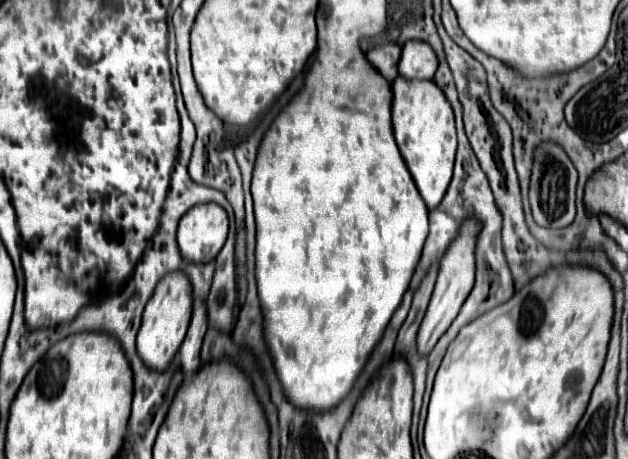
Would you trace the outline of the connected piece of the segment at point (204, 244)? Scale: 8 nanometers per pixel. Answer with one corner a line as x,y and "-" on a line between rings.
203,203
179,221
177,243
181,255
193,263
209,263
221,251
229,231
229,217
221,205

